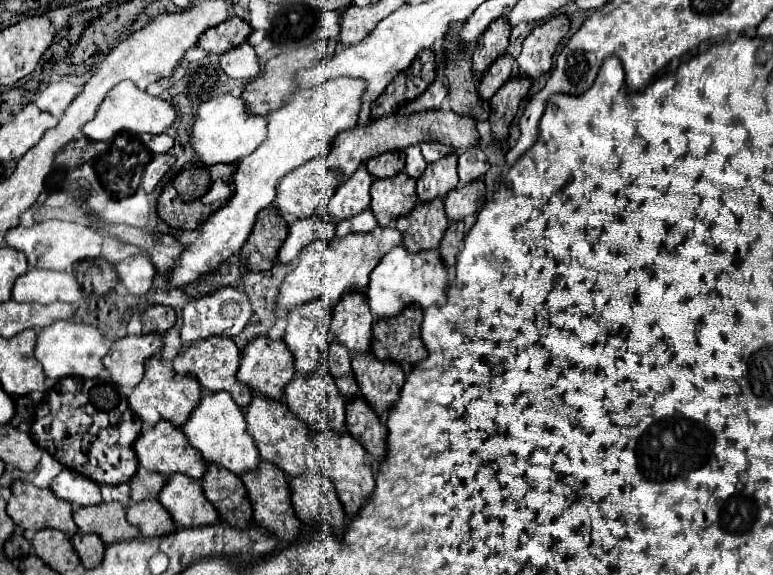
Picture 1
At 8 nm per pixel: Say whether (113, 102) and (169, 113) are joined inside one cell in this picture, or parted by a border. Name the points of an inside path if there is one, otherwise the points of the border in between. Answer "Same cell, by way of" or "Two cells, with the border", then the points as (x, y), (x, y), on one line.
Same cell, by way of (140, 111)

